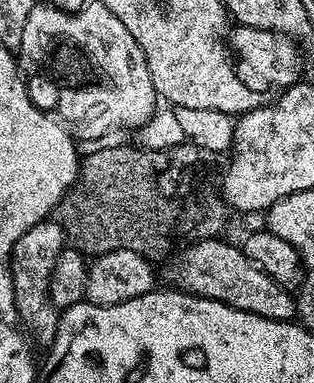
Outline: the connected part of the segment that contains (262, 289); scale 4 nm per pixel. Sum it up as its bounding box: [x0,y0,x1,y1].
[170,239,296,321]

